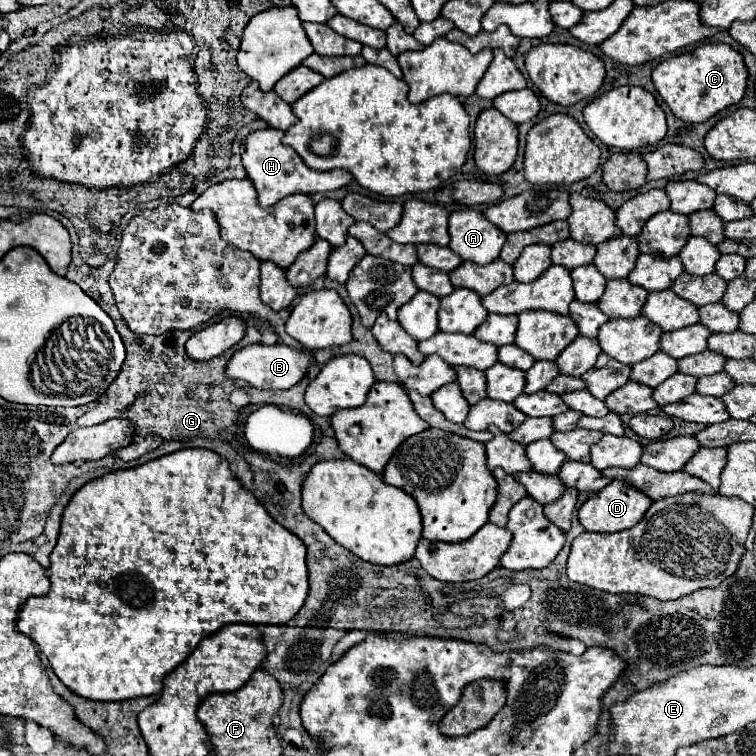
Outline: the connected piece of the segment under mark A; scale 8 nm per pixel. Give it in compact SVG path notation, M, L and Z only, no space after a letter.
M474 209L454 211L450 215L448 231L448 247L464 261L478 265L488 265L498 259L498 253L506 241L506 235Z

